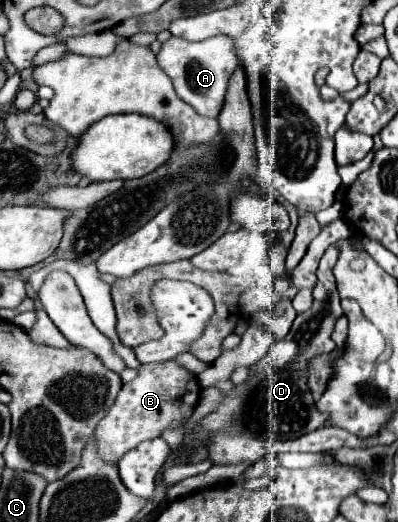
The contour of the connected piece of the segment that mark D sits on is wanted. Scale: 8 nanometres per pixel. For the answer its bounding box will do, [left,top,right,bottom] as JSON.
[233,247,343,439]

